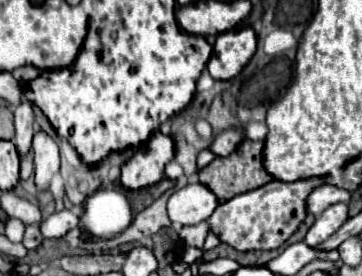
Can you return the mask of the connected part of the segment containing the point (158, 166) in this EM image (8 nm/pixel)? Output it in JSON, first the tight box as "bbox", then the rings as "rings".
{"bbox":[121,133,175,189],"rings":[[[153,133],[137,153],[123,163],[121,183],[127,189],[141,189],[163,179],[165,165],[175,157],[175,141],[171,135]]]}

